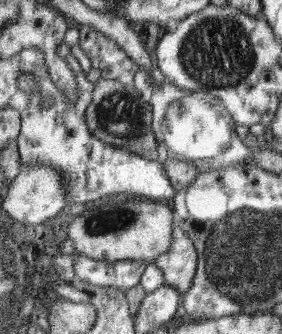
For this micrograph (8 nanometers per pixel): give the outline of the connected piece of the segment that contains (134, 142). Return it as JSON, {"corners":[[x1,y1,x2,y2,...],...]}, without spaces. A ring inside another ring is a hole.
{"corners":[[99,78,93,87,91,104,85,109,85,122,89,132,96,135,97,140,121,151,128,150,147,160,156,160,158,143,151,128,152,112,151,104,133,84,125,85,117,80]]}

